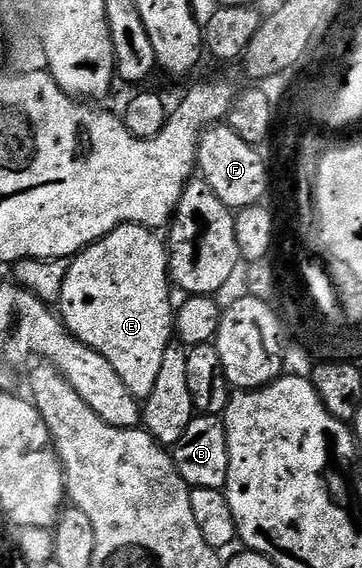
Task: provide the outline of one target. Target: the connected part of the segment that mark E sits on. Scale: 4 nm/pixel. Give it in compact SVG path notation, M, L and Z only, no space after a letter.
M119 223L113 230L105 232L100 239L95 239L92 243L82 247L76 255L68 260L59 300L59 314L65 328L76 336L81 343L94 347L103 357L107 357L107 361L111 361L111 369L115 369L115 373L119 373L119 377L123 377L123 383L127 385L127 389L133 394L133 398L138 401L144 401L151 393L151 389L155 387L155 377L159 375L159 368L163 365L163 353L167 350L175 335L175 307L174 304L169 304L169 287L171 288L169 256L166 244L162 240L160 243L153 235L156 234L150 228L143 227L139 223Z

